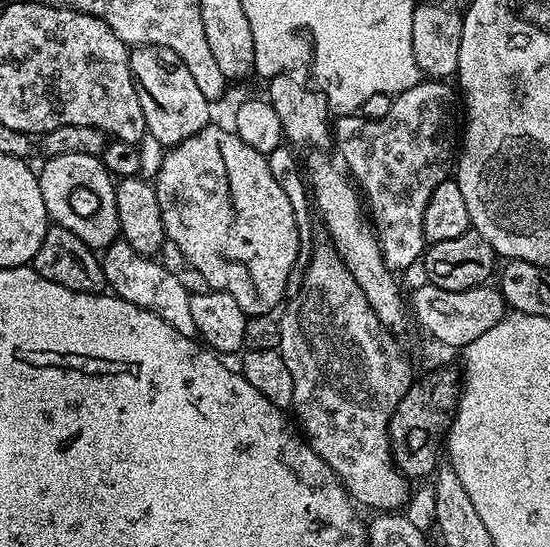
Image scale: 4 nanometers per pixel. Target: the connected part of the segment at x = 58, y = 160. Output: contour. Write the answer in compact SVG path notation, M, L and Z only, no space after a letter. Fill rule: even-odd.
M61 154L48 157L42 168L38 169L41 196L44 199L48 217L67 230L72 230L86 245L96 250L105 250L114 244L119 236L119 219L117 218L116 192L114 179L102 159L91 154ZM75 189L90 189L97 196L98 208L89 215L77 214L72 205Z

